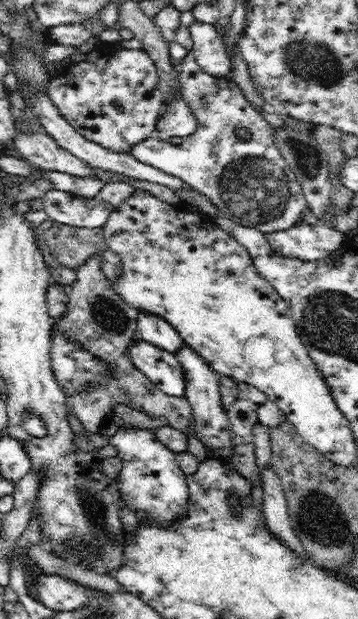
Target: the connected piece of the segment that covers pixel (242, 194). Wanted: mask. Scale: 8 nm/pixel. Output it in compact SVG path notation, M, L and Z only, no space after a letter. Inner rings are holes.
M192 48L187 50L184 59L180 62L178 83L182 90L182 98L186 100L186 104L197 117L196 131L188 137L183 137L180 144L172 144L157 136L152 136L131 147L129 152L132 156L146 165L181 179L188 188L193 188L205 195L222 215L237 219L243 229L254 228L267 234L284 231L301 223L307 201L300 182L282 158L274 141L272 126L266 123L261 112L250 104L238 84L230 77L216 77L200 70ZM239 127L249 129L250 139L240 138L236 134L236 129Z

